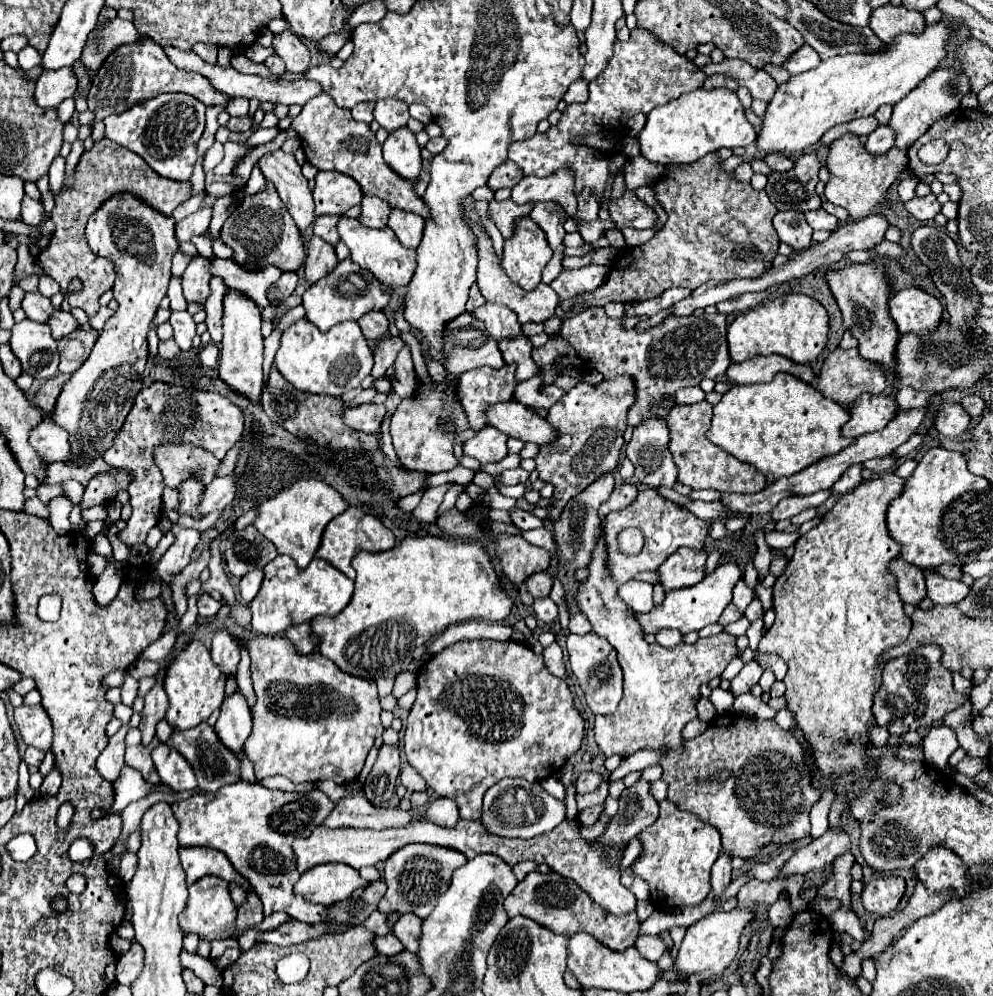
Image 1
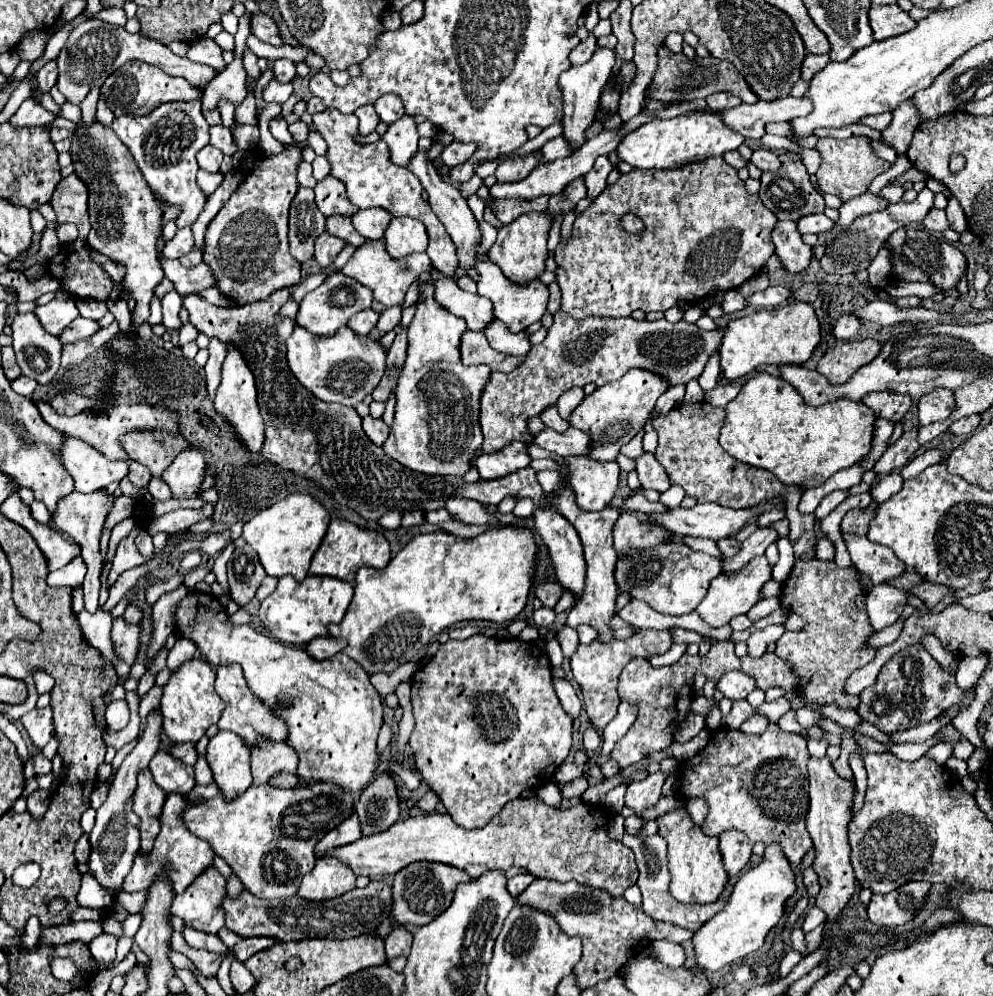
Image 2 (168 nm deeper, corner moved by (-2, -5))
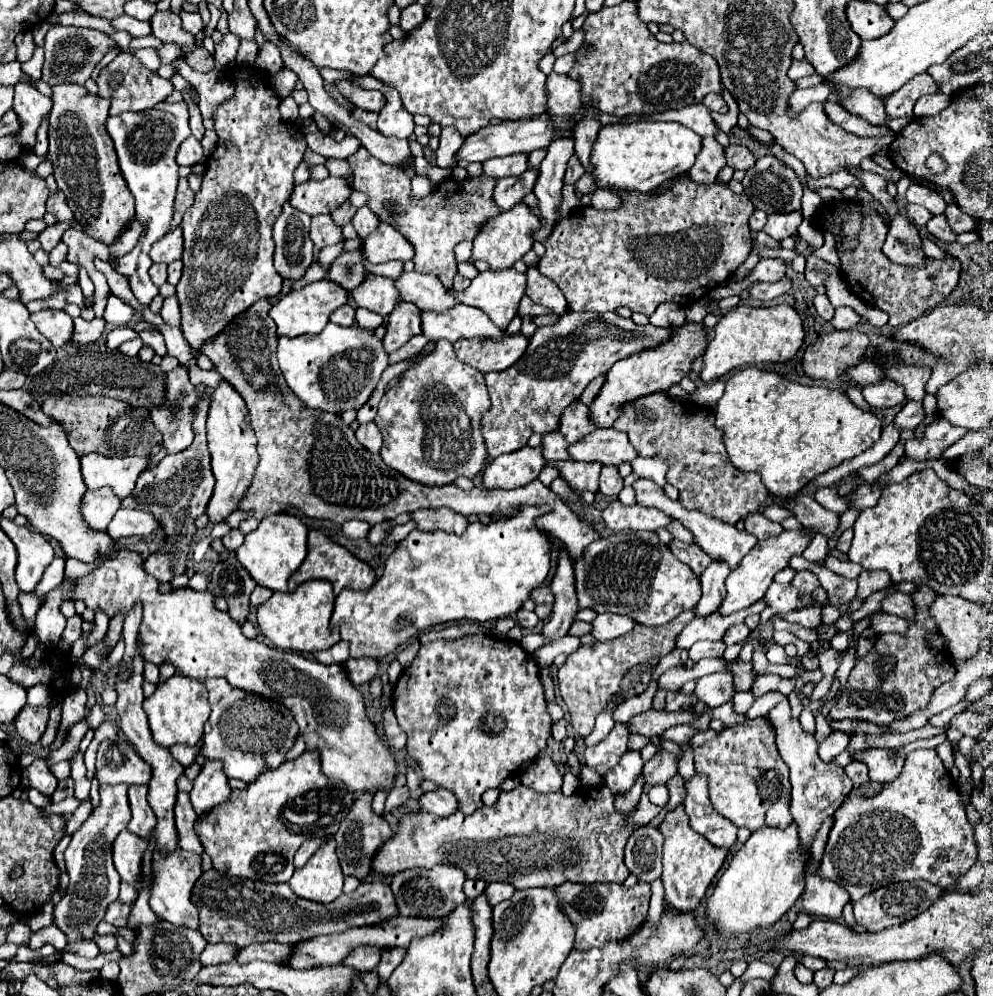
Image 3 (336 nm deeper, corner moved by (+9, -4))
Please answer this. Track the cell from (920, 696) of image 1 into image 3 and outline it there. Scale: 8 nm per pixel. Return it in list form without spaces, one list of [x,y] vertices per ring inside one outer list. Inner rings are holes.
[[[922,585],[916,587],[910,597],[914,601],[916,615],[908,625],[908,633],[884,633],[876,637],[874,647],[862,659],[858,659],[854,669],[850,671],[838,703],[828,713],[830,719],[858,719],[886,725],[890,723],[890,719],[904,719],[914,711],[924,709],[936,687],[954,679],[956,669],[950,653],[928,649],[930,645],[926,641],[930,633],[938,633],[936,621],[932,621],[930,615],[930,605],[934,603],[936,593],[928,585]]]

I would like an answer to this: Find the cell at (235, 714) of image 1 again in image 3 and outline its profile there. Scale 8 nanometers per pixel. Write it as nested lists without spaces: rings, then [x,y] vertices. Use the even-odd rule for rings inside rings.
[[[206,761],[200,775],[194,779],[194,789],[190,791],[190,803],[192,809],[198,815],[204,815],[204,811],[210,811],[212,807],[224,803],[230,795],[228,777],[222,771],[220,761]]]

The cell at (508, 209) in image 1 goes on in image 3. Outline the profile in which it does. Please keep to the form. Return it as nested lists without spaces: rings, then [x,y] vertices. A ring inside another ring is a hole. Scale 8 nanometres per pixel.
[[[530,167],[520,177],[504,177],[500,181],[496,181],[494,201],[500,207],[500,211],[512,209],[514,205],[518,205],[522,201],[524,195],[532,193],[532,187],[536,183],[536,175],[538,175],[538,169]]]

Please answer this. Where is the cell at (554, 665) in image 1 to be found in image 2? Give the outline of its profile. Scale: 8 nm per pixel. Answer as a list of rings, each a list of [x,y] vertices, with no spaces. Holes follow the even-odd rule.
[[[555,676],[555,678],[553,678],[553,688],[555,688],[557,698],[561,700],[563,708],[567,708],[567,712],[569,712],[573,718],[577,718],[577,716],[579,716],[579,710],[581,710],[581,702],[579,702],[579,698],[577,698],[577,694],[575,694],[571,682],[569,682],[567,678],[557,678],[557,676]]]

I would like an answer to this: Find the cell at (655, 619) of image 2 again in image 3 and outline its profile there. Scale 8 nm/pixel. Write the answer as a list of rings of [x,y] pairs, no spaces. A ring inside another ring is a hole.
[[[602,613],[592,621],[592,631],[590,635],[594,635],[596,641],[604,643],[604,641],[612,641],[616,637],[622,637],[624,633],[628,633],[636,623],[626,617],[626,615],[610,615],[610,613]]]

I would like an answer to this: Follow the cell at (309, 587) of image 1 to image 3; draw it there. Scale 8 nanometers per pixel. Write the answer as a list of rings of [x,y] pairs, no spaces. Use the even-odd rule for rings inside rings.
[[[308,581],[300,585],[294,593],[274,593],[262,607],[258,607],[260,631],[282,651],[294,653],[314,653],[330,649],[340,641],[340,633],[330,629],[330,615],[334,609],[332,583],[328,581]]]

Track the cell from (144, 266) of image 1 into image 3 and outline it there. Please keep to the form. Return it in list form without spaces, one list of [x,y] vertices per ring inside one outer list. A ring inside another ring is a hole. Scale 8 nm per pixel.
[[[58,83],[52,87],[52,103],[54,105],[48,115],[48,159],[54,165],[58,189],[66,195],[82,231],[106,245],[112,245],[126,229],[126,223],[134,219],[134,199],[120,175],[116,151],[104,127],[110,101],[90,95],[82,85]]]

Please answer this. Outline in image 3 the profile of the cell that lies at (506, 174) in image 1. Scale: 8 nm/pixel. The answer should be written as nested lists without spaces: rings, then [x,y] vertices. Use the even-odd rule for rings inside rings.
[[[508,155],[508,157],[500,157],[500,159],[488,159],[482,165],[484,173],[488,177],[494,179],[502,179],[502,177],[518,177],[528,169],[528,157],[526,155]]]

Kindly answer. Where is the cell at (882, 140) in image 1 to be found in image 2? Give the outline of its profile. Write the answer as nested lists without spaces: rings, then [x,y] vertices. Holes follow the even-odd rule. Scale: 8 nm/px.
[[[905,100],[893,110],[893,122],[881,132],[883,140],[897,150],[897,154],[907,152],[907,144],[911,144],[911,136],[919,126],[919,112],[911,106],[911,100]]]

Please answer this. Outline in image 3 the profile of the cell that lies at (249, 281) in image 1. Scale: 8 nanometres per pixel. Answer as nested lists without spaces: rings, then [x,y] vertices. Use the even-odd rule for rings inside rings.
[[[156,263],[150,267],[150,279],[154,281],[154,285],[162,285],[166,283],[166,263]]]

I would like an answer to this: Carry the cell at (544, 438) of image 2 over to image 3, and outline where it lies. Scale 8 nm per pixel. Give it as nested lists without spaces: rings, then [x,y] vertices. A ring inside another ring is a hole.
[[[596,429],[568,447],[574,461],[598,461],[602,465],[632,463],[638,451],[628,443],[628,435],[614,429]]]

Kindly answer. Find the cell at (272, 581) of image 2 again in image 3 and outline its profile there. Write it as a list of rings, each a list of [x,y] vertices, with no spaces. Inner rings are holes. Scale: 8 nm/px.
[[[258,585],[258,587],[254,589],[254,593],[252,593],[252,605],[254,605],[254,607],[260,607],[262,603],[266,603],[266,601],[272,597],[272,593],[274,593],[272,589],[266,589],[266,587],[260,587],[260,585]]]

